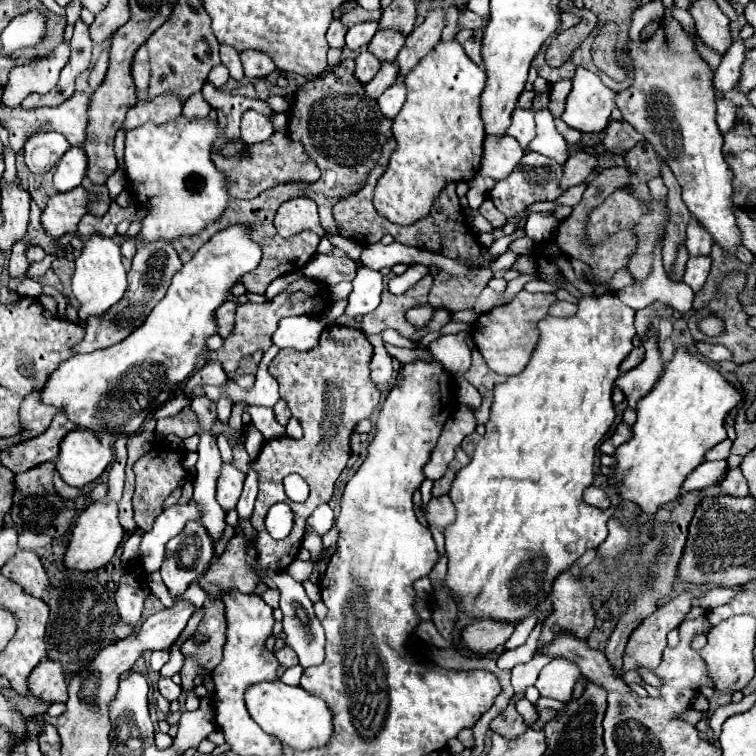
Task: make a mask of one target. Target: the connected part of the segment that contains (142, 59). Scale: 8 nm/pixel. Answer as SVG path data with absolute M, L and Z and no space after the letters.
M142 45L132 59L132 77L134 77L134 85L138 91L146 91L148 89L148 81L150 81L150 63L148 63L148 51Z

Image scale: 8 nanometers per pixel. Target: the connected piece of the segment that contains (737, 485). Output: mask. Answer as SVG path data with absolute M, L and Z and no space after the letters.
M740 467L728 469L728 473L720 485L722 485L724 493L728 493L728 495L734 495L734 497L746 497L748 495L748 485L746 485L746 479L744 479Z

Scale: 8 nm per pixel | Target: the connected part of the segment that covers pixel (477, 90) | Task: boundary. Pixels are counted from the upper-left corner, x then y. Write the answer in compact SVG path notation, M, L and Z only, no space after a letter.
M456 39L442 41L432 53L428 53L428 55L406 75L406 81L404 81L404 83L406 83L406 91L408 91L406 103L404 103L402 111L396 115L396 119L394 119L394 123L392 123L392 137L396 139L396 149L394 149L394 153L392 153L392 157L390 157L390 163L388 163L384 175L382 175L382 177L378 179L378 183L376 183L374 197L372 197L374 207L376 207L376 213L382 215L384 219L396 223L396 225L412 225L412 223L416 223L416 221L428 217L428 215L430 215L430 209L432 209L432 205L434 205L434 201L436 201L436 197L440 195L440 191L442 191L448 183L460 183L460 181L470 181L470 179L474 179L476 173L478 173L478 169L480 169L482 145L484 145L484 137L486 137L486 135L484 135L484 123L482 123L480 113L478 113L478 111L480 111L480 93L484 91L486 73L484 73L478 65L474 65L474 63L468 59L468 55L466 55L464 49L460 47L460 43L456 43Z

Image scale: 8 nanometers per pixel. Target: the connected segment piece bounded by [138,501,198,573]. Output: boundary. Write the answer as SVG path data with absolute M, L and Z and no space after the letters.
M194 501L184 505L172 505L158 515L154 527L144 533L140 543L140 559L138 563L144 567L144 573L152 573L160 567L166 551L166 543L176 537L188 521L198 519L198 507Z

